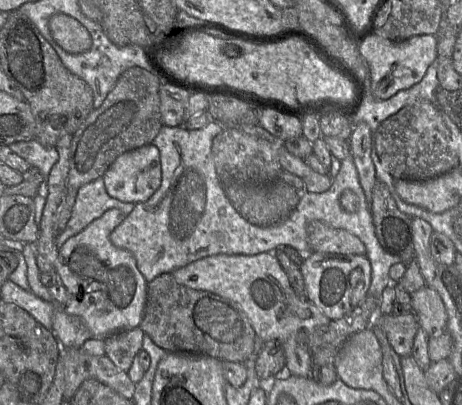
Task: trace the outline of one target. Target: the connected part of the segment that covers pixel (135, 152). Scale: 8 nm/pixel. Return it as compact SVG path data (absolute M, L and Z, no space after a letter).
M151 143L121 154L103 179L111 197L134 204L147 201L162 181L159 149Z

